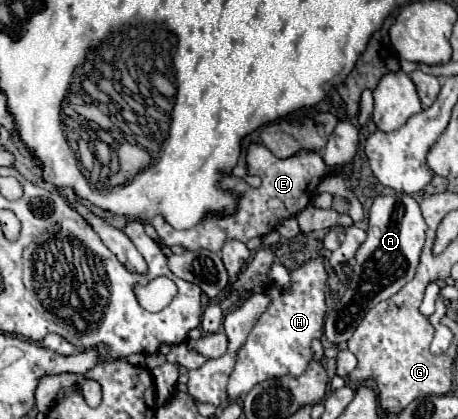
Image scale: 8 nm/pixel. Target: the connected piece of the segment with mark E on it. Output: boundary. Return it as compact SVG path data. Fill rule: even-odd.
M251 143L247 147L247 175L261 177L261 187L251 187L245 179L237 179L235 175L219 175L219 187L223 191L229 191L237 197L237 209L233 215L205 215L195 227L191 229L175 229L171 227L163 217L153 217L151 225L155 227L157 235L165 241L165 245L181 245L185 249L207 249L213 253L219 253L225 239L241 239L243 243L253 237L263 237L271 233L277 225L277 221L297 215L301 209L305 209L311 201L313 191L319 187L319 183L331 175L331 173L351 173L353 163L343 163L337 167L329 167L319 151L299 149L295 155L287 159L275 157L265 145Z

